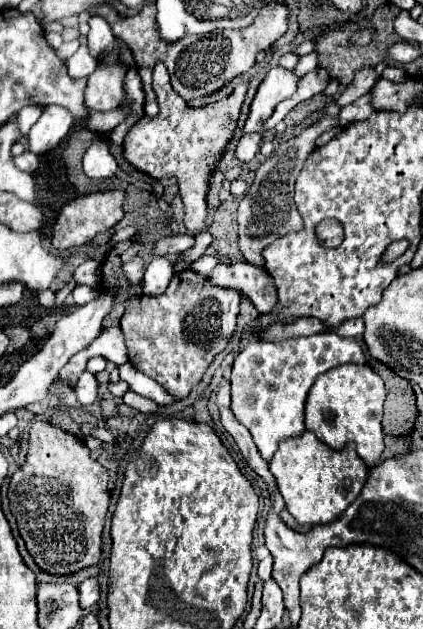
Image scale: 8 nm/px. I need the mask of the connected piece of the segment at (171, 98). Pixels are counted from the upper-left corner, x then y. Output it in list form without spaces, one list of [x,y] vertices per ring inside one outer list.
[[[161,61],[155,63],[153,69],[153,89],[159,101],[159,115],[157,117],[141,117],[125,137],[123,149],[127,161],[155,177],[175,177],[179,185],[179,193],[185,205],[185,227],[189,233],[199,233],[207,229],[207,195],[211,189],[211,175],[221,161],[227,145],[235,133],[237,119],[241,115],[241,105],[245,101],[245,93],[249,81],[241,81],[231,95],[221,101],[203,105],[203,107],[189,107],[181,95],[177,95],[169,83],[169,73],[163,69]]]

